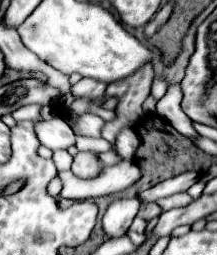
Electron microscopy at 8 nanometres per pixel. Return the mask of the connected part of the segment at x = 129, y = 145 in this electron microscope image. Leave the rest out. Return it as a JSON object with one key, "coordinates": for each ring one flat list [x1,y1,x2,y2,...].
{"coordinates":[[133,128,123,129,117,135,117,141,115,141,115,147,117,147,117,153,121,155,121,159,129,159,129,161,135,157,135,151,137,151,139,145,139,136]]}

